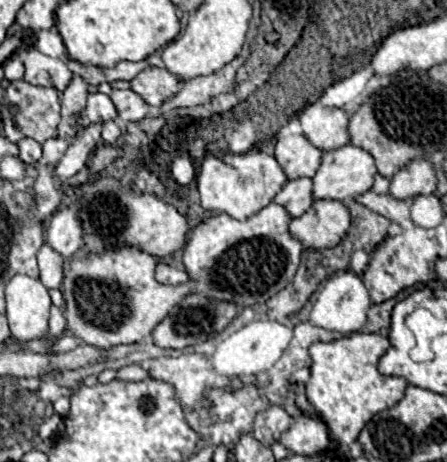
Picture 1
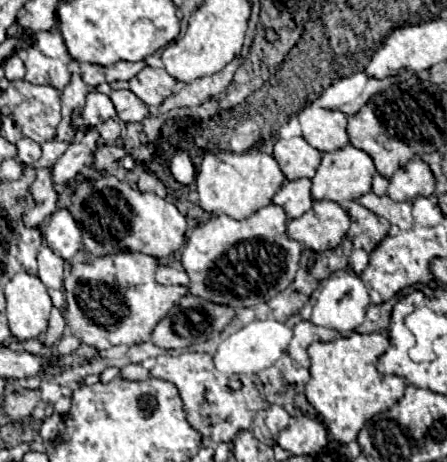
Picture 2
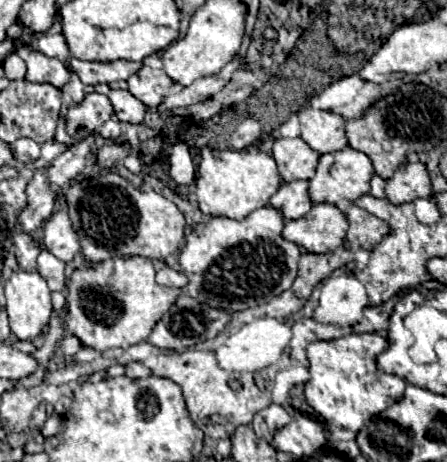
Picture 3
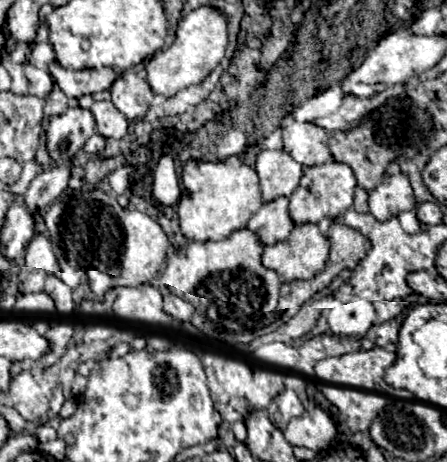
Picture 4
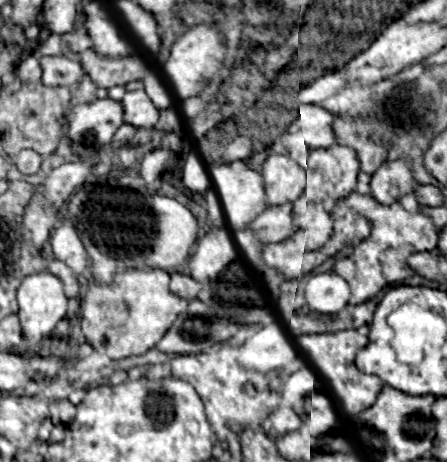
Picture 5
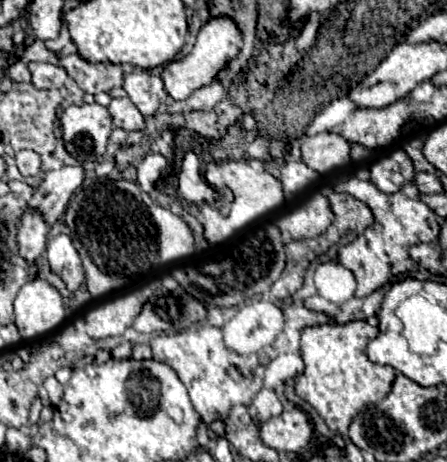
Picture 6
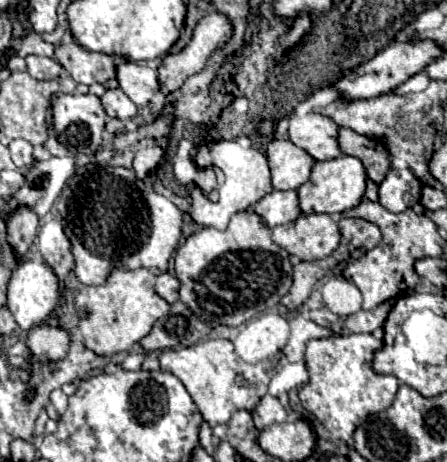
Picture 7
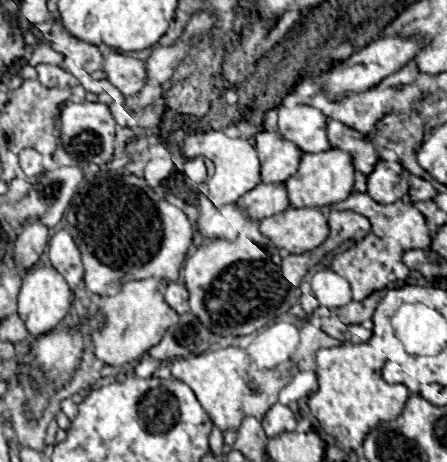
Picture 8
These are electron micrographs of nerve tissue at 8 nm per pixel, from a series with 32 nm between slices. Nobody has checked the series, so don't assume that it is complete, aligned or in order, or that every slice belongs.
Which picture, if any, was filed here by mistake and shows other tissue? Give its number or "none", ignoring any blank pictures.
none

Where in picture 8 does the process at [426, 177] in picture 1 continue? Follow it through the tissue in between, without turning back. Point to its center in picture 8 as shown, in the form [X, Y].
[388, 183]

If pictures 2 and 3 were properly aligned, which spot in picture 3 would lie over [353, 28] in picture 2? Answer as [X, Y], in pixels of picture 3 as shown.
[353, 28]

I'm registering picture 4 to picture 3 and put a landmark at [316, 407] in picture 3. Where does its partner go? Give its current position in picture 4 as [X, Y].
[331, 396]

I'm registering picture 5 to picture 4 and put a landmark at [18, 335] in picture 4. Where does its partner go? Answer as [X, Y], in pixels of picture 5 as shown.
[8, 364]

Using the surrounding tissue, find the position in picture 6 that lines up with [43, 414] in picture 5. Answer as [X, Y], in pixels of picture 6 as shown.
[32, 392]

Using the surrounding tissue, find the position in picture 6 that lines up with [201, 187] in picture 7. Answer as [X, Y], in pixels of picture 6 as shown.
[211, 205]

